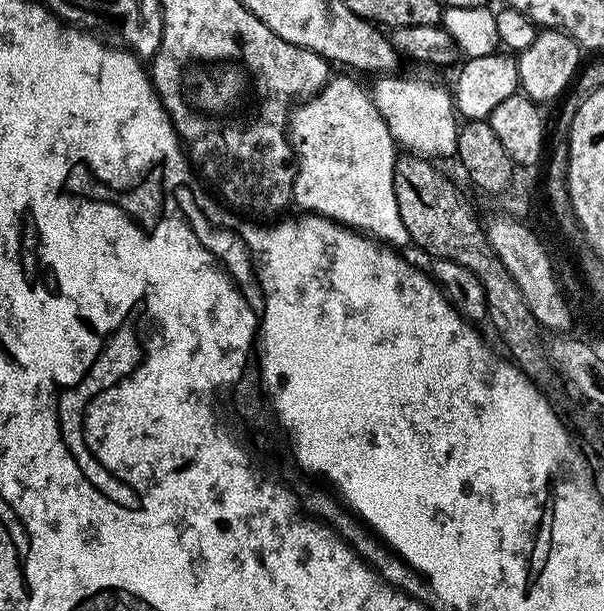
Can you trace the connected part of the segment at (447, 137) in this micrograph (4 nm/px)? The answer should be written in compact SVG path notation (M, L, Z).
M394 73L379 76L370 93L390 129L392 139L411 154L431 159L453 158L460 128L459 122L456 123L458 112L453 94L428 79L398 76Z

